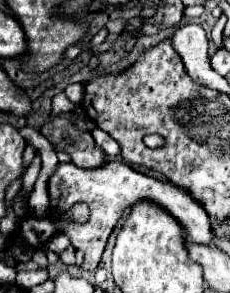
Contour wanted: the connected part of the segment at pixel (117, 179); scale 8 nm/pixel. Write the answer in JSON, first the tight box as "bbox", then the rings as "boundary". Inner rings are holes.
{"bbox":[17,161,213,271],"boundary":[[[111,161],[103,167],[97,169],[79,169],[73,163],[59,163],[55,175],[49,181],[49,197],[51,197],[51,213],[53,215],[63,215],[67,213],[75,203],[87,203],[91,209],[91,217],[85,225],[77,225],[77,223],[69,223],[69,225],[59,225],[55,223],[51,217],[45,219],[37,219],[37,217],[25,217],[19,223],[19,231],[17,235],[29,243],[31,247],[39,247],[43,243],[49,241],[49,237],[53,237],[55,233],[65,233],[71,241],[75,249],[81,249],[85,253],[85,261],[83,261],[83,269],[87,271],[95,271],[99,265],[99,259],[103,255],[103,249],[107,245],[109,235],[113,233],[117,221],[123,217],[125,209],[133,207],[139,201],[149,201],[159,205],[161,209],[165,209],[167,213],[171,213],[179,225],[185,231],[185,237],[189,241],[201,243],[201,245],[209,245],[213,239],[211,233],[211,221],[205,213],[205,209],[183,189],[179,189],[177,185],[171,183],[163,183],[159,179],[147,177],[143,173],[133,171],[129,165],[125,165],[123,161]]]}

